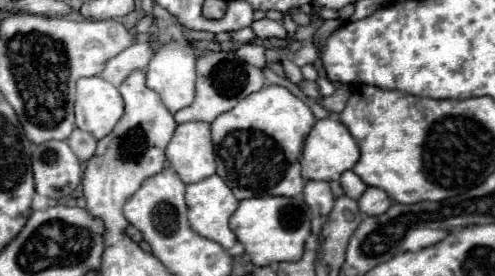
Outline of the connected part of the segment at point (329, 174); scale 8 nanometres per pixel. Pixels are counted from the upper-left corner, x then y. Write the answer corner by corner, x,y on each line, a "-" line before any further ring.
328,116
324,120
318,120
306,138
304,158
302,158
302,178
324,180
324,182
338,180
344,170
350,170
358,162
358,158
360,158
360,150
352,134
336,116

